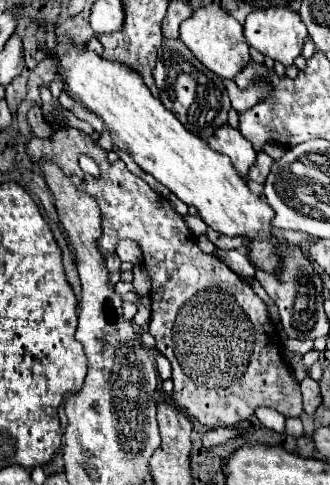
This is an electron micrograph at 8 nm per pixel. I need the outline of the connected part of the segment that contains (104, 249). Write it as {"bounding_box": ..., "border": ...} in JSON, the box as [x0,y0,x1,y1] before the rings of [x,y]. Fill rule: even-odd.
{"bounding_box":[25,128,303,428],"border":[[[75,128],[59,130],[45,140],[31,138],[25,152],[33,164],[39,164],[43,160],[55,162],[79,190],[89,192],[97,200],[101,208],[101,236],[97,240],[97,248],[103,254],[103,258],[113,254],[117,244],[125,238],[139,244],[143,252],[143,266],[151,276],[149,334],[157,340],[157,350],[161,350],[161,354],[165,354],[173,366],[171,380],[175,388],[171,398],[189,418],[195,418],[203,426],[217,428],[217,426],[235,426],[237,422],[251,418],[255,410],[261,406],[275,408],[287,418],[299,416],[303,412],[299,384],[295,382],[291,368],[281,354],[279,342],[273,338],[275,326],[271,324],[267,306],[251,290],[247,280],[237,276],[219,258],[201,252],[201,248],[195,242],[195,236],[191,234],[183,218],[171,208],[171,204],[163,196],[155,194],[147,182],[131,174],[125,162],[117,160],[115,164],[109,164],[107,152],[101,150],[97,142],[91,140],[91,136]],[[81,154],[87,154],[97,162],[101,170],[99,178],[93,178],[79,168],[77,158]]]}

